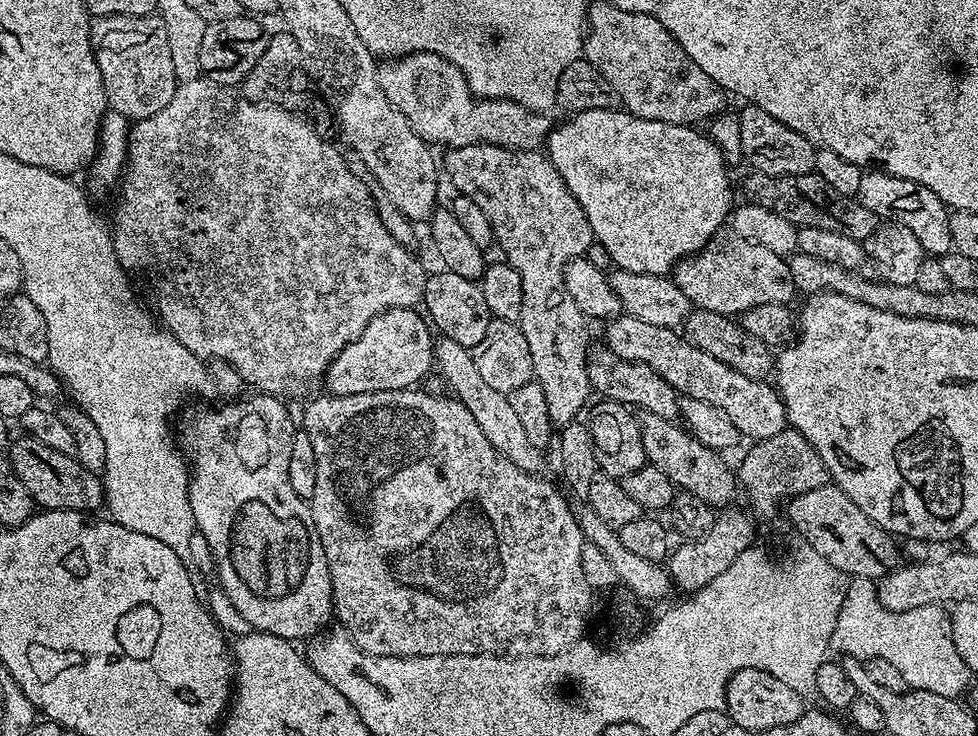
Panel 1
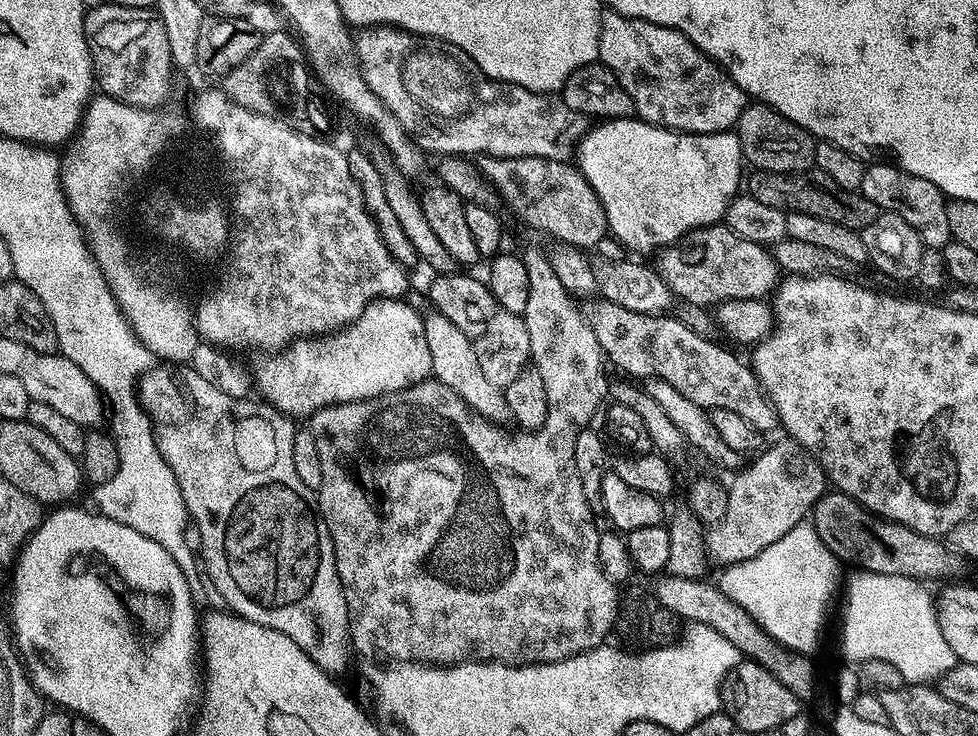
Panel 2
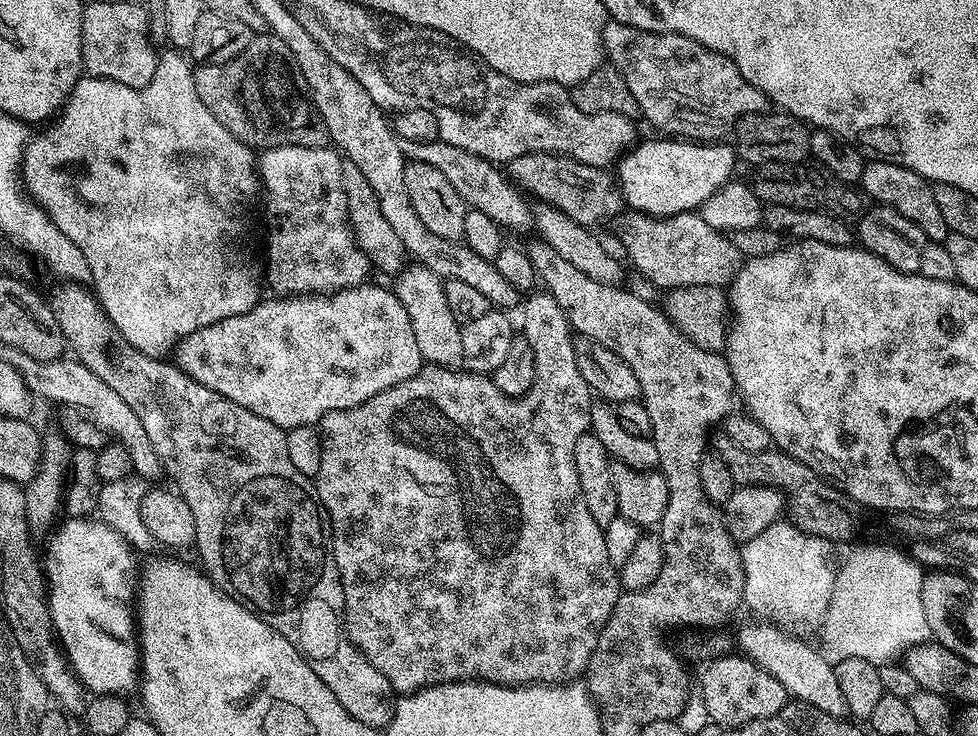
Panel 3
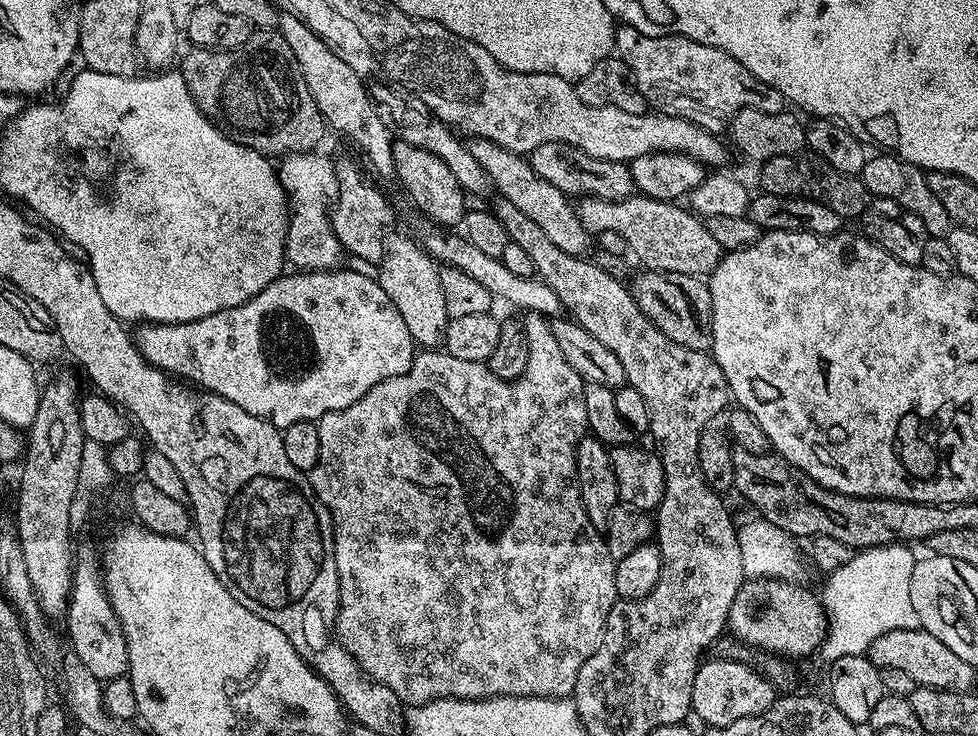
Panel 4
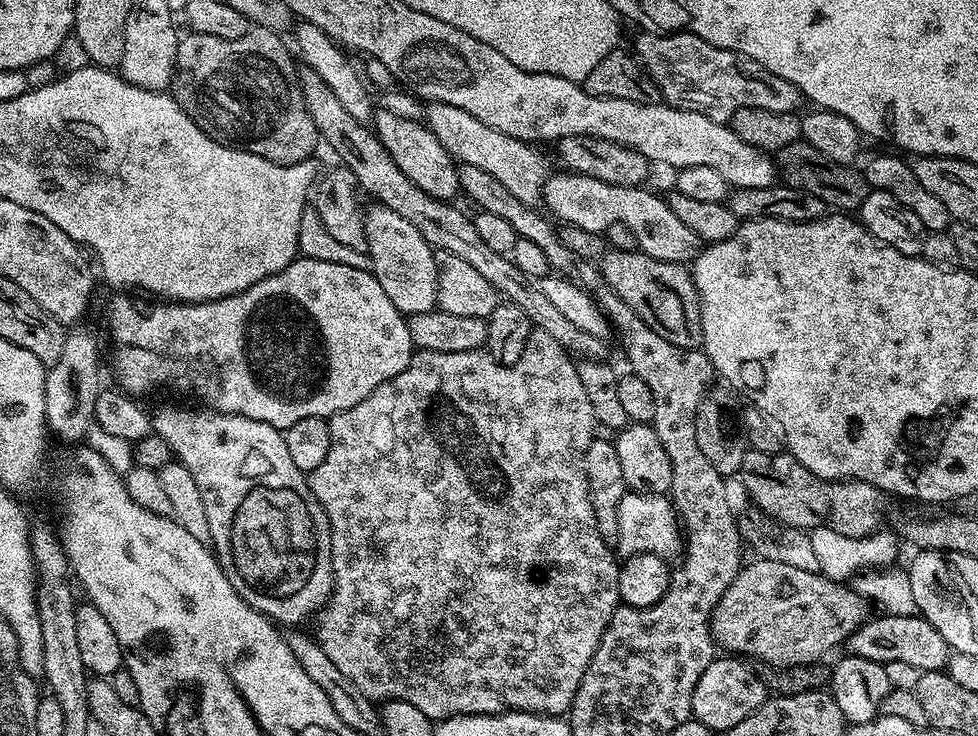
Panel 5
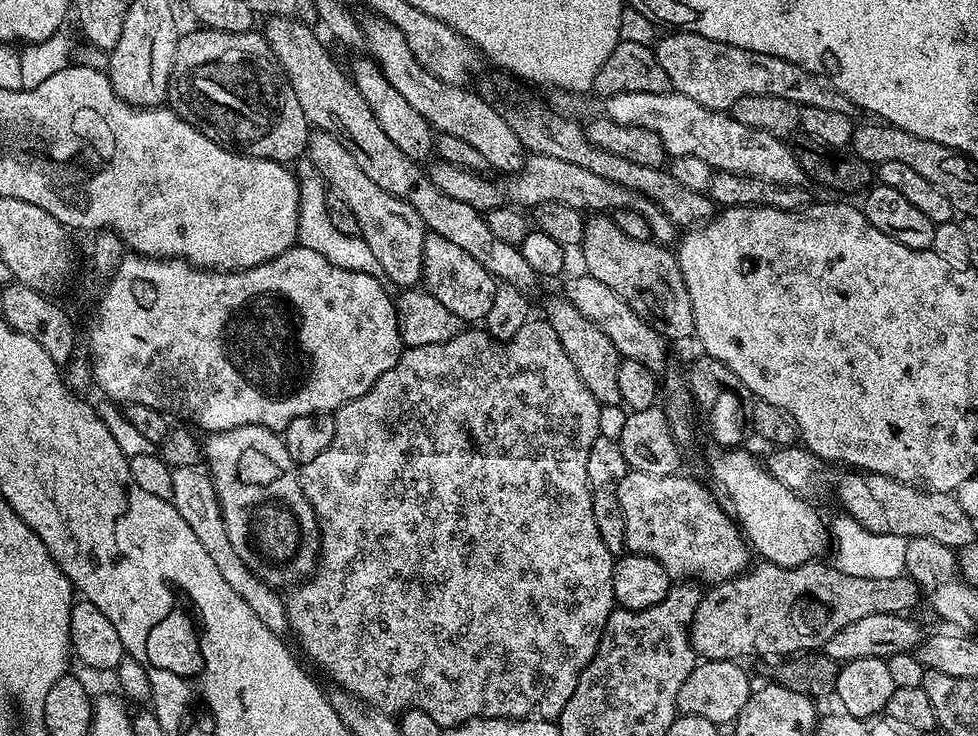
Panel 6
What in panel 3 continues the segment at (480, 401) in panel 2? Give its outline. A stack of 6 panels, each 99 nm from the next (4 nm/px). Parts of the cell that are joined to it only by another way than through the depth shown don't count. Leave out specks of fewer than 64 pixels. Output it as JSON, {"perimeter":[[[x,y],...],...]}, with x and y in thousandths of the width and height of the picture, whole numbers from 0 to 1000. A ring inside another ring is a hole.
{"perimeter":[[[425,356],[404,376],[403,395],[407,410],[411,410],[415,421],[415,432],[419,432],[430,490],[448,500],[469,501],[475,493],[470,452],[472,442],[464,432],[460,416],[456,416],[454,382],[450,375]]]}

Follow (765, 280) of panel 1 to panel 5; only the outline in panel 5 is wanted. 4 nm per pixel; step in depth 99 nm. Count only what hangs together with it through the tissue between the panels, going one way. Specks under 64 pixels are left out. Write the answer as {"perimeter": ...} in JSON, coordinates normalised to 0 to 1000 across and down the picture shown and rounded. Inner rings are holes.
{"perimeter":[[[573,231],[570,239],[569,235],[561,238],[556,250],[554,277],[561,289],[566,288],[577,299],[575,302],[578,306],[595,313],[618,318],[624,307],[628,307],[628,302],[636,302],[636,307],[644,307],[644,313],[648,313],[654,329],[653,341],[677,356],[702,360],[712,352],[718,329],[710,318],[710,313],[706,313],[706,307],[701,307],[693,296],[693,291],[689,291],[678,265],[670,266],[661,257],[658,253],[637,255],[621,250],[606,239],[596,239],[593,234]]]}

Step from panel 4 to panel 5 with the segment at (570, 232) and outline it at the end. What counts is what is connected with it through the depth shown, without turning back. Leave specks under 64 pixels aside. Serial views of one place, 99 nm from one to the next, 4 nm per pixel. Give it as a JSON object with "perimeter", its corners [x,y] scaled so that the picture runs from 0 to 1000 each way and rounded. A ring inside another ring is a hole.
{"perimeter":[[[439,140],[434,149],[434,166],[463,217],[497,231],[497,236],[509,242],[509,247],[513,247],[513,253],[517,253],[517,258],[521,258],[521,264],[527,264],[533,274],[545,280],[553,276],[562,230],[556,224],[555,209],[548,202],[551,200],[539,190],[521,188],[521,182],[513,182],[513,177],[505,177],[505,171],[489,166],[485,155],[476,155],[476,149],[468,149],[468,144],[459,141]]]}

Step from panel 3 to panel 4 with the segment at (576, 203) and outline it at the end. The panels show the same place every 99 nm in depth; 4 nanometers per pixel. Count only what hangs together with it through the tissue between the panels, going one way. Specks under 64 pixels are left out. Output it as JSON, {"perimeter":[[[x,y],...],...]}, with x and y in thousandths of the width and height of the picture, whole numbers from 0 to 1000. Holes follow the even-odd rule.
{"perimeter":[[[558,193],[544,205],[542,216],[546,232],[558,242],[562,253],[571,253],[571,258],[575,258],[582,269],[610,266],[617,272],[638,272],[651,260],[646,230],[641,221],[605,215],[603,209],[586,202],[582,196]]]}

